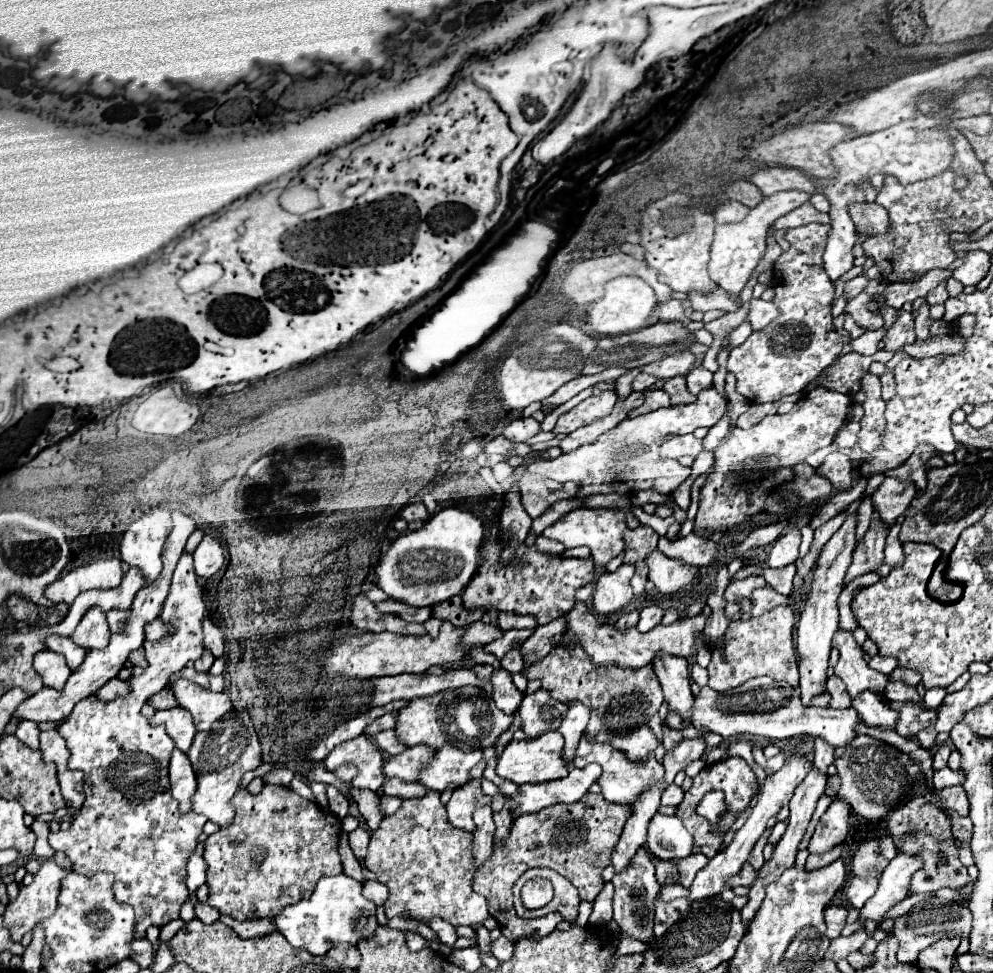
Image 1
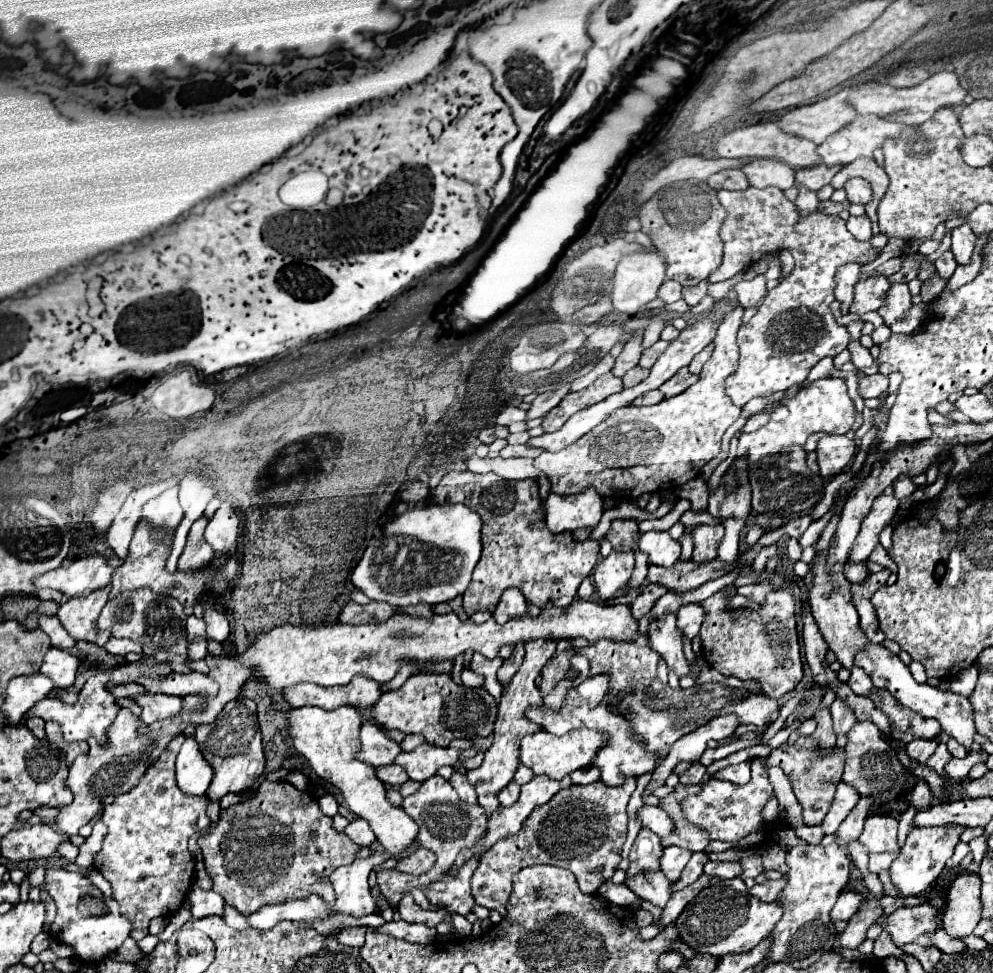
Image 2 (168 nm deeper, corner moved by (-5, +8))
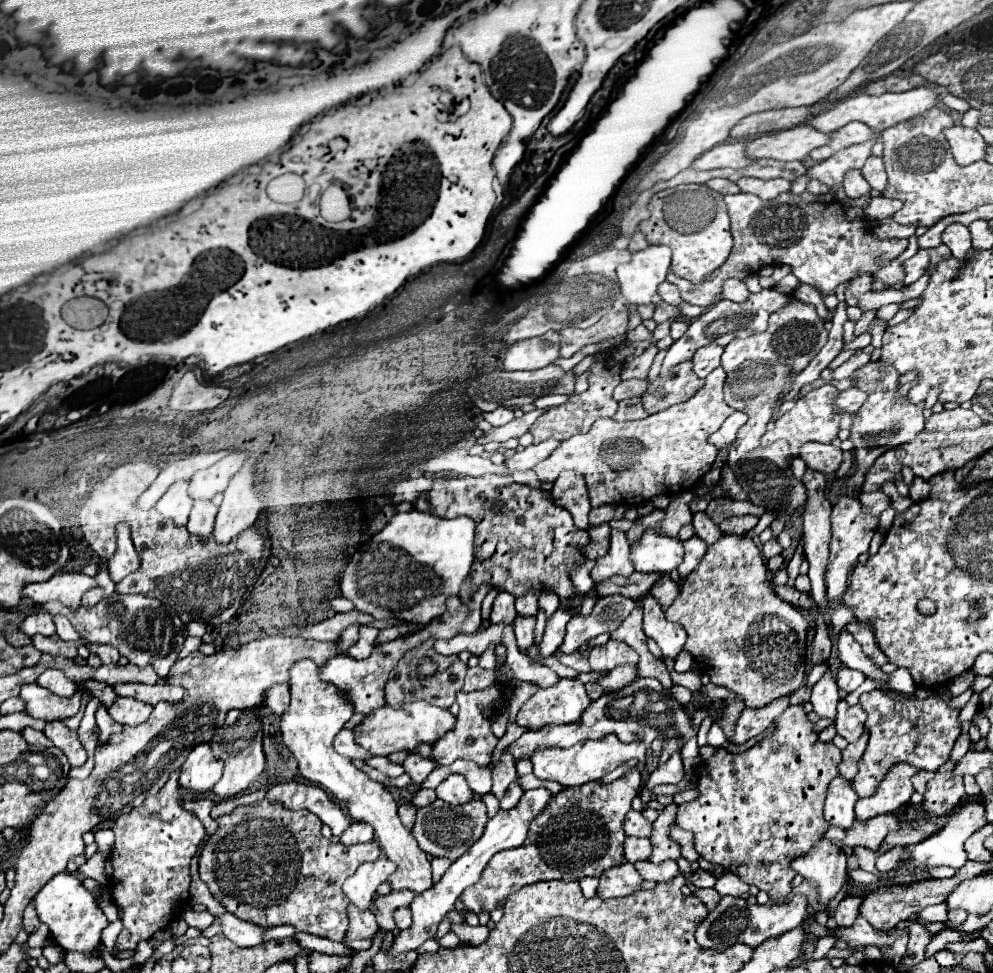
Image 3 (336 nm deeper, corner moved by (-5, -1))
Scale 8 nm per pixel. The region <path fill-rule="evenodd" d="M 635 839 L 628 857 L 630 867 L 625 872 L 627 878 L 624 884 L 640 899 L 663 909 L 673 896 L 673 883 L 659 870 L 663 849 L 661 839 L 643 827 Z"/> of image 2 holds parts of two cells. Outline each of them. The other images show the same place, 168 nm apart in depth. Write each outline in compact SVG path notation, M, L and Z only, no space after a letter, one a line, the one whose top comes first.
M643 828L635 838L634 848L629 853L629 869L625 872L628 878L642 872L656 871L660 869L660 855L663 847L660 837L652 834L650 829Z
M661 870L642 872L632 878L627 877L624 884L640 899L643 898L660 909L663 909L673 896L673 883L668 881Z

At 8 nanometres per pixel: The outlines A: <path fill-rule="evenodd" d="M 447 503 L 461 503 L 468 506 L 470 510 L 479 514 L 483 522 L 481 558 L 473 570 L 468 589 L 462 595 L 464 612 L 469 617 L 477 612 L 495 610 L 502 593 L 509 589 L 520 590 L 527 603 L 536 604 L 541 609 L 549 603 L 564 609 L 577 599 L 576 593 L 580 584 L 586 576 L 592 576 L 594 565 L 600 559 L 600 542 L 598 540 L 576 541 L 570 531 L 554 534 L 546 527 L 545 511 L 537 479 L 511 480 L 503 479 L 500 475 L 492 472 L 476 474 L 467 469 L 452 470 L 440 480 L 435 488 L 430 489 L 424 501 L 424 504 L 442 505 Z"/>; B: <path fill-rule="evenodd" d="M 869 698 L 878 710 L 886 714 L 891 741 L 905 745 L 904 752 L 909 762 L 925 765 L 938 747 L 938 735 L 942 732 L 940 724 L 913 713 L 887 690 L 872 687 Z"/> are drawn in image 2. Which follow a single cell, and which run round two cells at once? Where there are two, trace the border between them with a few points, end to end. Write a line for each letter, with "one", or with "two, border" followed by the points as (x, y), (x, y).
A: one
B: two, border (937, 737), (932, 740), (916, 738), (905, 745)

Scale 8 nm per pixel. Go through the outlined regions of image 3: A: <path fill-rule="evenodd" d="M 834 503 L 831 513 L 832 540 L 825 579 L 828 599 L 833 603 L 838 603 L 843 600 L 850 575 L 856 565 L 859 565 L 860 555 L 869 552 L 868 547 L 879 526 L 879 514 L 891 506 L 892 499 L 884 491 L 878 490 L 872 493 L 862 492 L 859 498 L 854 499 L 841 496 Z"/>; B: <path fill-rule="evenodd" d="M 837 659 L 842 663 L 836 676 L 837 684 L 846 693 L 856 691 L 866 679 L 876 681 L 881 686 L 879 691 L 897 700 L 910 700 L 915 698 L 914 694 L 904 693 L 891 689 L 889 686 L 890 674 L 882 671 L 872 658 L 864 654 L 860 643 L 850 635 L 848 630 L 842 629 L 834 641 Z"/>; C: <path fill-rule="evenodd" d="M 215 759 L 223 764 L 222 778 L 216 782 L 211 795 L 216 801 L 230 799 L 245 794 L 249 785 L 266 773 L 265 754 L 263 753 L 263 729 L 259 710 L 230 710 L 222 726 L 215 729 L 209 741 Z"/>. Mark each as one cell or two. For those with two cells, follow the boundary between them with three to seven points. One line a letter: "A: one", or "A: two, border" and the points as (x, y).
A: two, border (859, 498), (858, 500), (864, 509), (878, 515)
B: two, border (841, 666), (845, 665), (859, 670), (867, 678)
C: one

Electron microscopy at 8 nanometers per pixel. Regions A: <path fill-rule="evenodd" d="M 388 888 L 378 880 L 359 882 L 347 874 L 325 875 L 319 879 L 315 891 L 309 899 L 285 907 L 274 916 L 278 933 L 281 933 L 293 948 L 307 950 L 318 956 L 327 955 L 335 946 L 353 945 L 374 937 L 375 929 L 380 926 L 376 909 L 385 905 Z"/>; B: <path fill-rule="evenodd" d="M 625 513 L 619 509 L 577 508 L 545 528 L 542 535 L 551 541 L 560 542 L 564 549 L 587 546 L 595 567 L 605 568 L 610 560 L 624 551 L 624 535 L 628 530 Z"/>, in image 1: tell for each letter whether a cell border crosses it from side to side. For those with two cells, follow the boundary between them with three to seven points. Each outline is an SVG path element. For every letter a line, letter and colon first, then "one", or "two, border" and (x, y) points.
A: two, border (363, 883), (361, 892), (377, 906)
B: one

